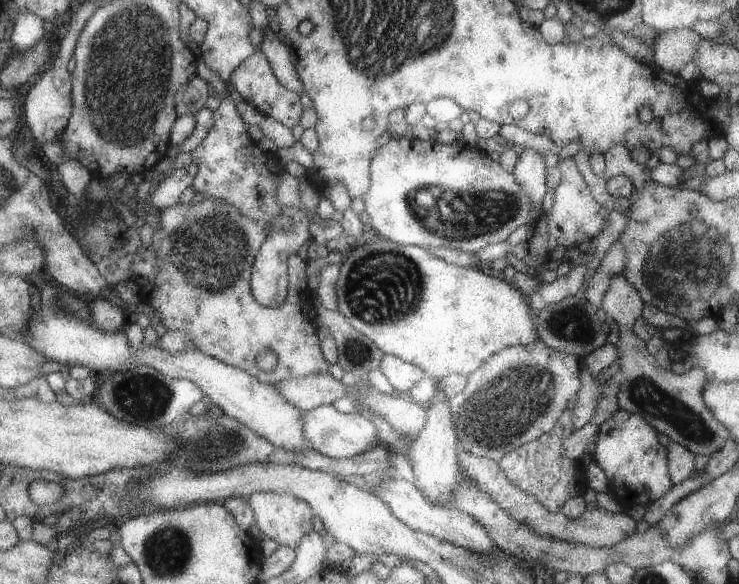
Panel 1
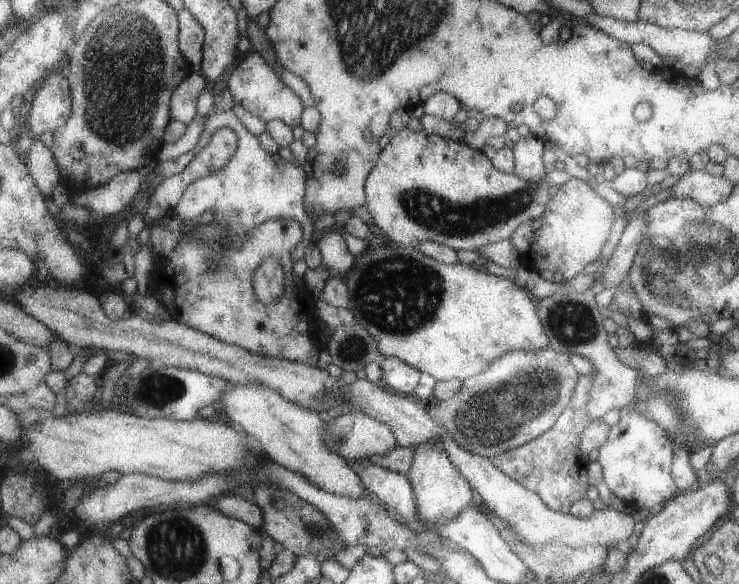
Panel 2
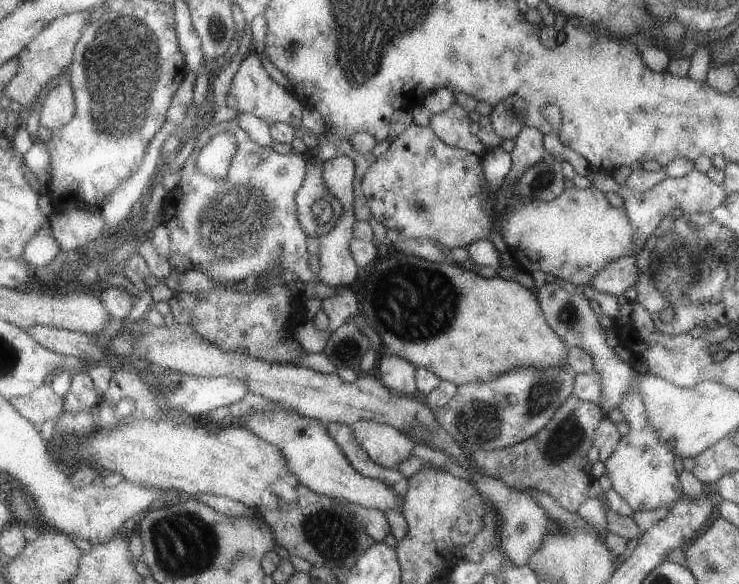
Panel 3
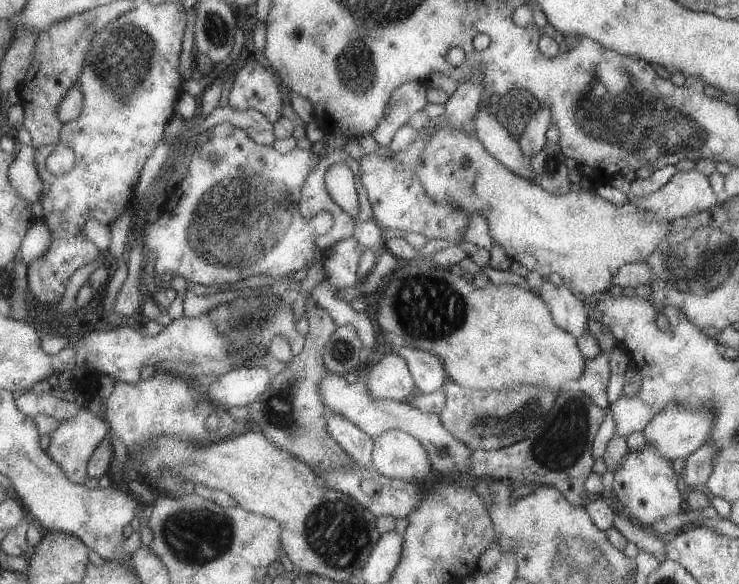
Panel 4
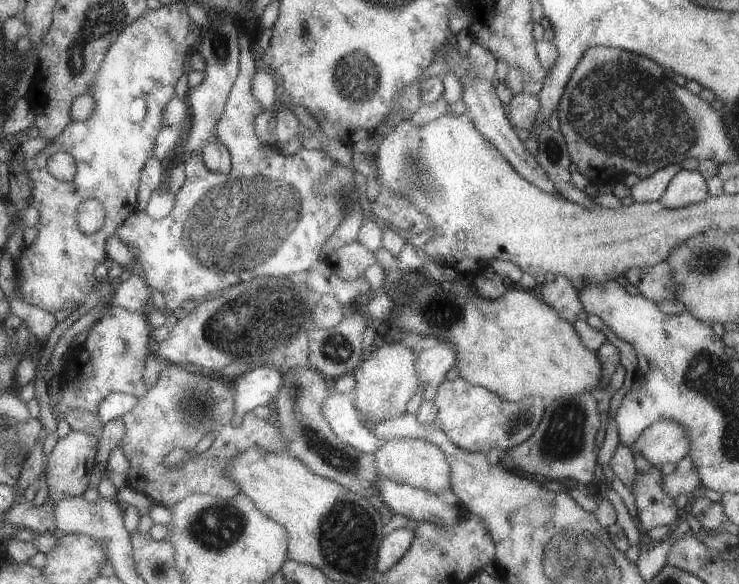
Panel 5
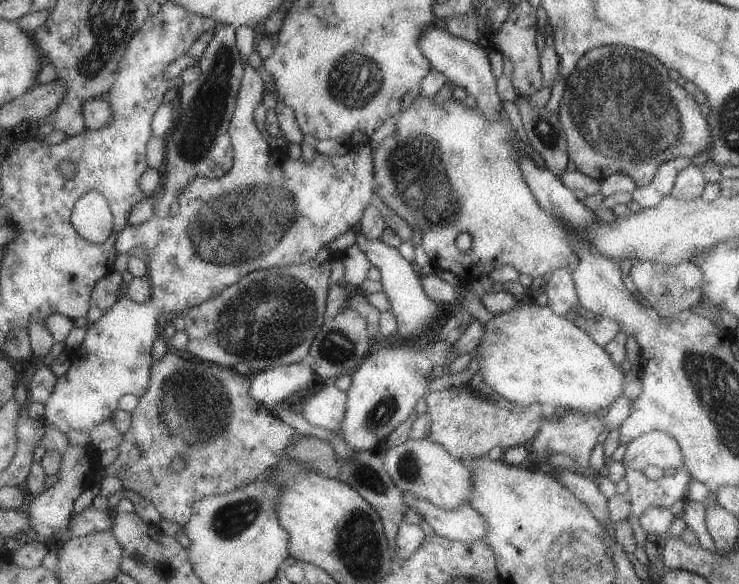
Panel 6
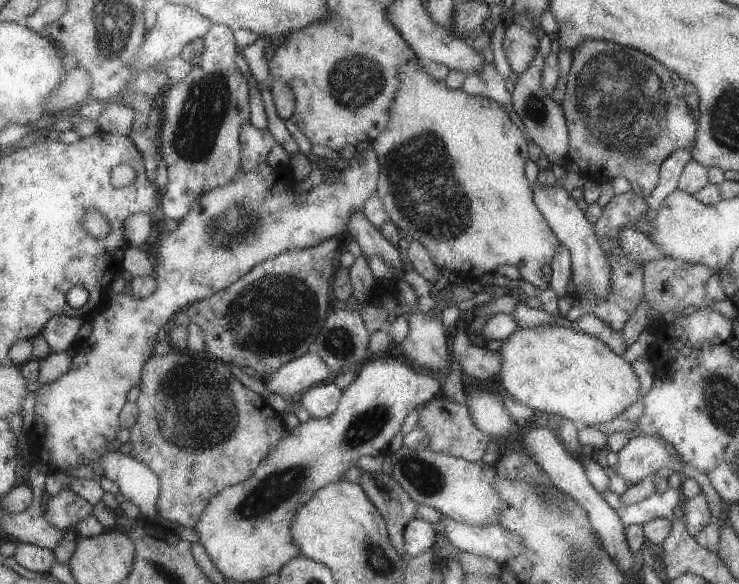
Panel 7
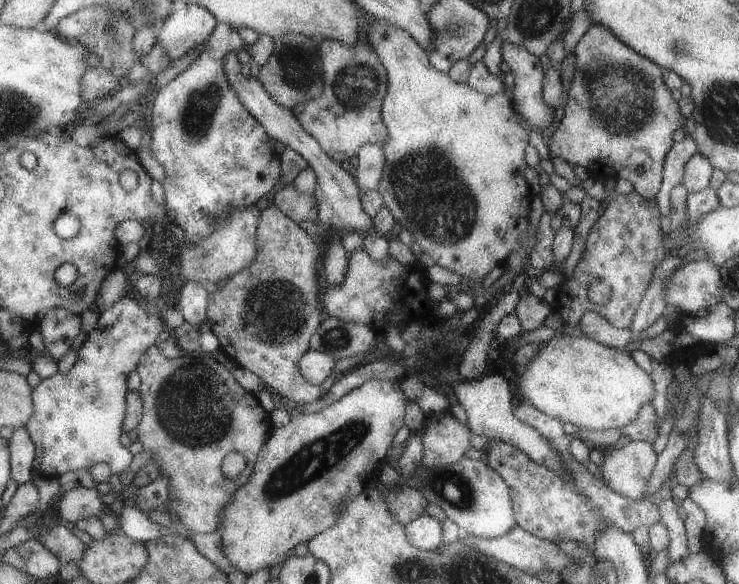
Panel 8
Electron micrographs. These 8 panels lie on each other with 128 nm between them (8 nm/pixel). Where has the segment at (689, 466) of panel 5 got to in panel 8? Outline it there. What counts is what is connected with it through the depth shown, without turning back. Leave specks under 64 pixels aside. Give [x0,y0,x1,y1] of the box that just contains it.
[484,403,659,547]

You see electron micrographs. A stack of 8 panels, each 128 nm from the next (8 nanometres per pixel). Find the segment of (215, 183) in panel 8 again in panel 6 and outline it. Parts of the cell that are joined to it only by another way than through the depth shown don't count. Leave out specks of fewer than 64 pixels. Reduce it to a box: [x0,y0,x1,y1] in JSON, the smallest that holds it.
[155,23,246,217]

